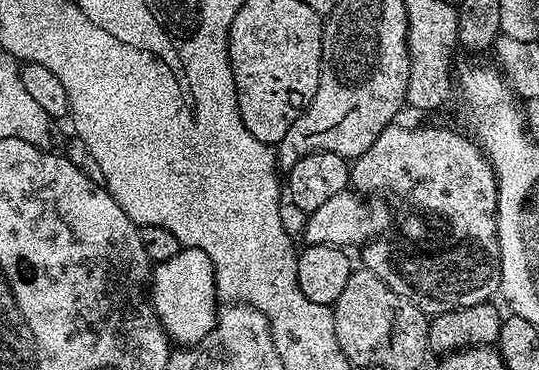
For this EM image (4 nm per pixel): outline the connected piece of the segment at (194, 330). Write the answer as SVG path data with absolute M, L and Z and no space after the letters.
M182 247L175 257L167 257L167 261L156 264L151 271L151 302L174 344L192 345L203 341L217 323L219 310L211 257L198 247Z

